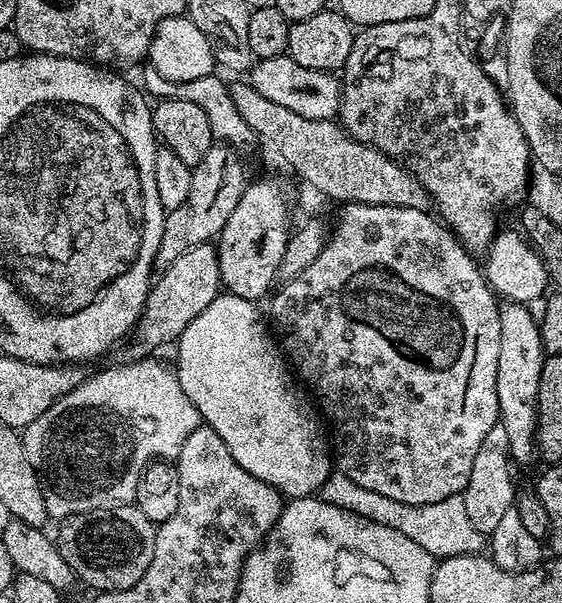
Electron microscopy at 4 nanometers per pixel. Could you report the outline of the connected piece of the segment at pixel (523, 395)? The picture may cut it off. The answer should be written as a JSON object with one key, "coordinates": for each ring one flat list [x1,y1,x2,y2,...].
{"coordinates":[[505,301,500,306,500,347,498,348,498,412,499,429,504,429,503,441,508,444,508,452,513,463,528,466,536,452,536,409,538,408,538,380,542,376,542,364,545,360,544,345,540,335,540,324,529,307,523,302]]}

